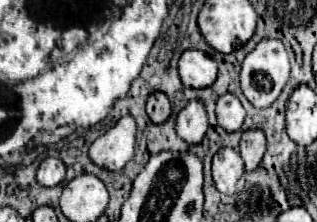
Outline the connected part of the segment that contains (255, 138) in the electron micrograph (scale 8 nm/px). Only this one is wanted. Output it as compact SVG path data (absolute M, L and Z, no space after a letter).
M262 130L242 132L240 154L242 154L246 170L256 170L260 166L260 162L262 162L264 152L266 152L266 138L264 138Z

